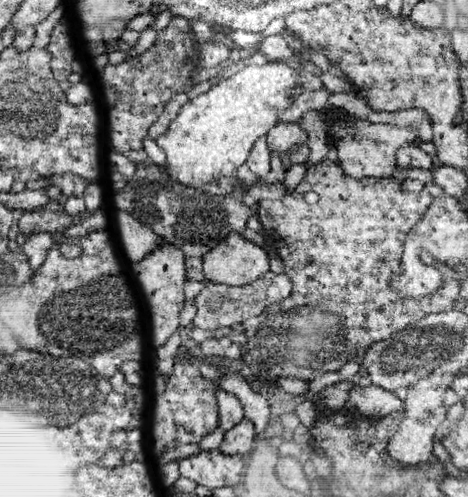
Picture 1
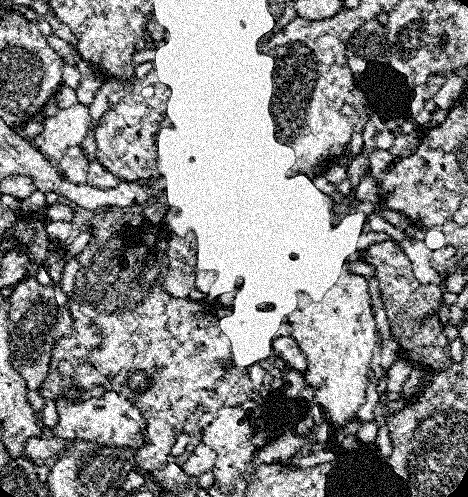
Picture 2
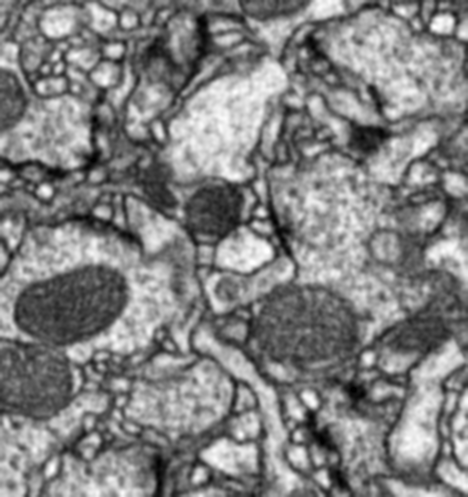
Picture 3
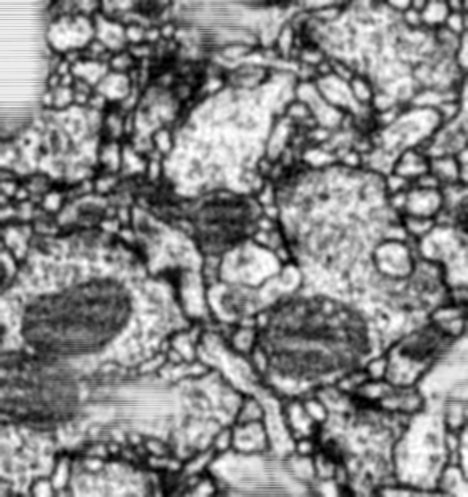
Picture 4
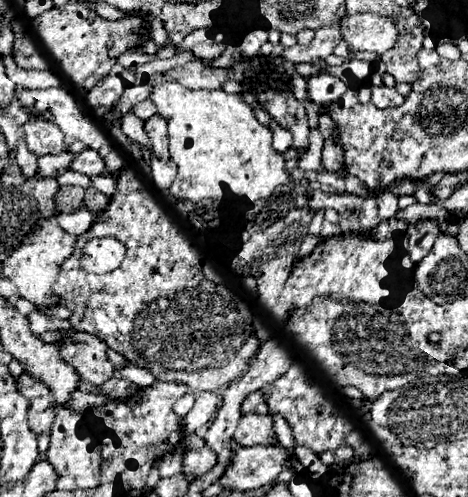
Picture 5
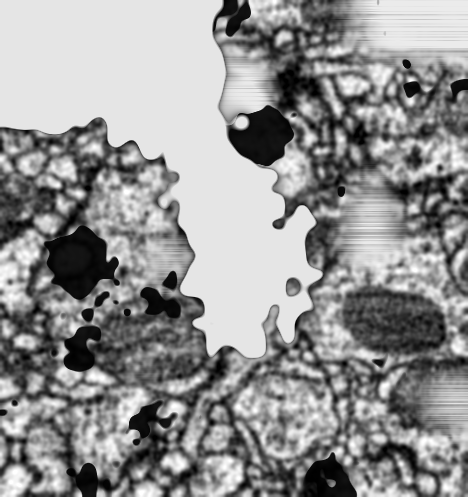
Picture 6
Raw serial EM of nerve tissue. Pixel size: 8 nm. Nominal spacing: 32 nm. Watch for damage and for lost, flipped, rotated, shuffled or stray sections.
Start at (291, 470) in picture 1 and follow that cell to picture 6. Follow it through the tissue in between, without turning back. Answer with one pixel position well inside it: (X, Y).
(174, 463)

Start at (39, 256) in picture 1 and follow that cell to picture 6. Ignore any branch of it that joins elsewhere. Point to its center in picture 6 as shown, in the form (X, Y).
(454, 228)

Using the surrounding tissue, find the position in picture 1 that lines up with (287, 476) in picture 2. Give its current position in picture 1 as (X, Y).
(366, 82)

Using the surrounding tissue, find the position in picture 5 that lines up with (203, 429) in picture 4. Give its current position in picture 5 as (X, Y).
(301, 419)

